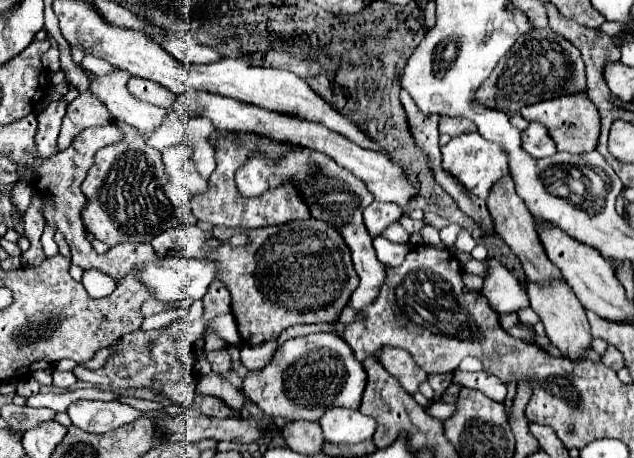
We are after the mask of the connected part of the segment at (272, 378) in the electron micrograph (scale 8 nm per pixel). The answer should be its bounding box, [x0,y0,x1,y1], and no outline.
[242,334,366,420]

